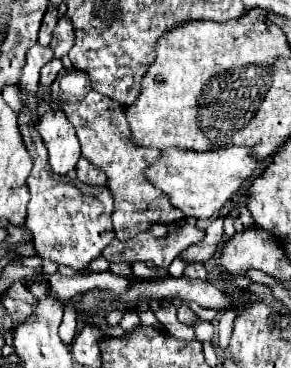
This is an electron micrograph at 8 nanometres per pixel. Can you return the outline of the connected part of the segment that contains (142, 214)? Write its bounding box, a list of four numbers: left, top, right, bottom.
[63,95,185,241]

